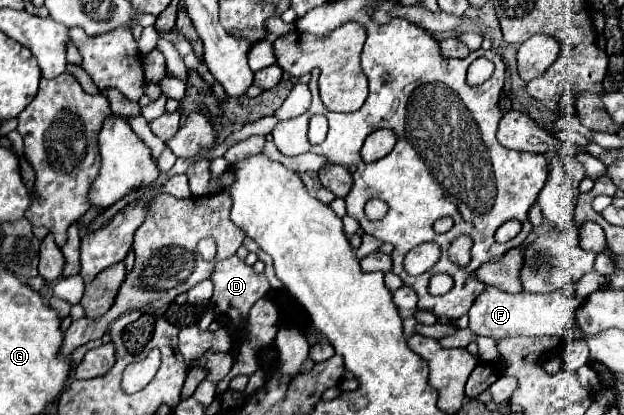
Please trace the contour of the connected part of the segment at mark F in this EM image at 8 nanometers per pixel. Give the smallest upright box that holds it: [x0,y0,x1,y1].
[468,271,606,339]

